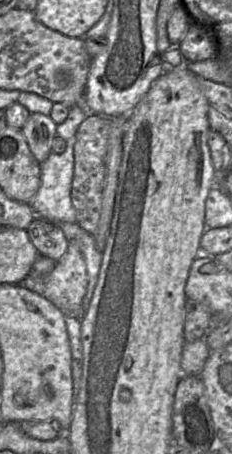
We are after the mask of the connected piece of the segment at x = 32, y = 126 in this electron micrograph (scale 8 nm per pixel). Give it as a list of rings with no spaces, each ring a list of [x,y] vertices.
[[[30,113],[29,118],[25,122],[22,131],[28,146],[41,164],[52,152],[52,142],[56,136],[56,123],[41,113]]]

